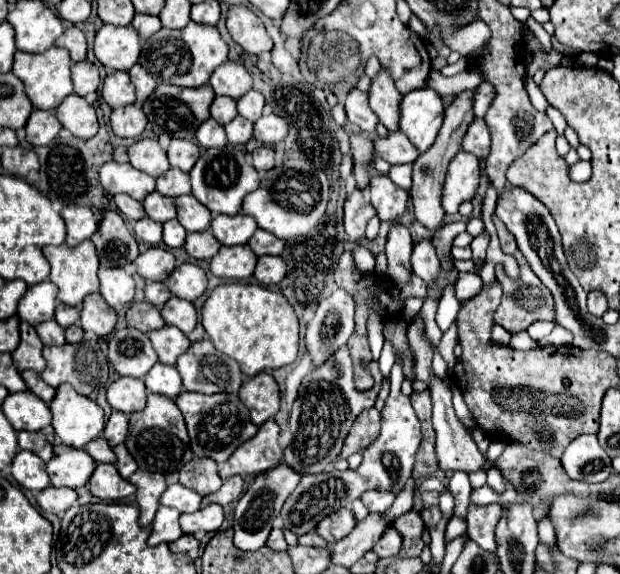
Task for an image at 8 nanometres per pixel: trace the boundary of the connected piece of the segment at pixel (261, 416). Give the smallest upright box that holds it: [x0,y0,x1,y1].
[238,371,280,425]

